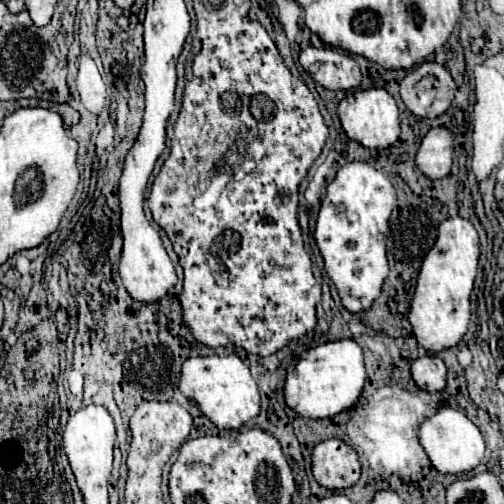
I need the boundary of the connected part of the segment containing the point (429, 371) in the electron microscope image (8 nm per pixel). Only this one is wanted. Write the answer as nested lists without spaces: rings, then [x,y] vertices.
[[[434,354],[416,358],[412,362],[412,378],[426,392],[440,392],[446,386],[446,366]]]

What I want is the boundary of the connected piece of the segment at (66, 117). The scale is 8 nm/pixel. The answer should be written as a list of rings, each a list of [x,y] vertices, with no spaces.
[[[34,100],[34,102],[32,102],[32,106],[42,106],[42,108],[50,108],[50,110],[58,112],[58,114],[62,116],[65,127],[75,125],[80,120],[80,114],[78,114],[78,112],[76,112],[76,110],[72,108],[72,106],[68,106],[68,104],[56,104],[56,102],[44,102],[44,100]]]

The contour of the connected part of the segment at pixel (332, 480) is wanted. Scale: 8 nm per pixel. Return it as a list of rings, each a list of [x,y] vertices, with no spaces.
[[[330,438],[314,446],[312,474],[320,486],[328,490],[344,490],[358,482],[360,462],[354,448],[344,440]]]

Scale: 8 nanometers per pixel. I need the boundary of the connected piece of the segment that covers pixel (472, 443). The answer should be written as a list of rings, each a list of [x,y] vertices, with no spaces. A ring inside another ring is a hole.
[[[442,406],[436,414],[428,416],[418,430],[422,448],[426,450],[436,470],[448,470],[448,474],[462,474],[476,468],[484,458],[484,438],[474,422],[470,422],[460,410]]]

